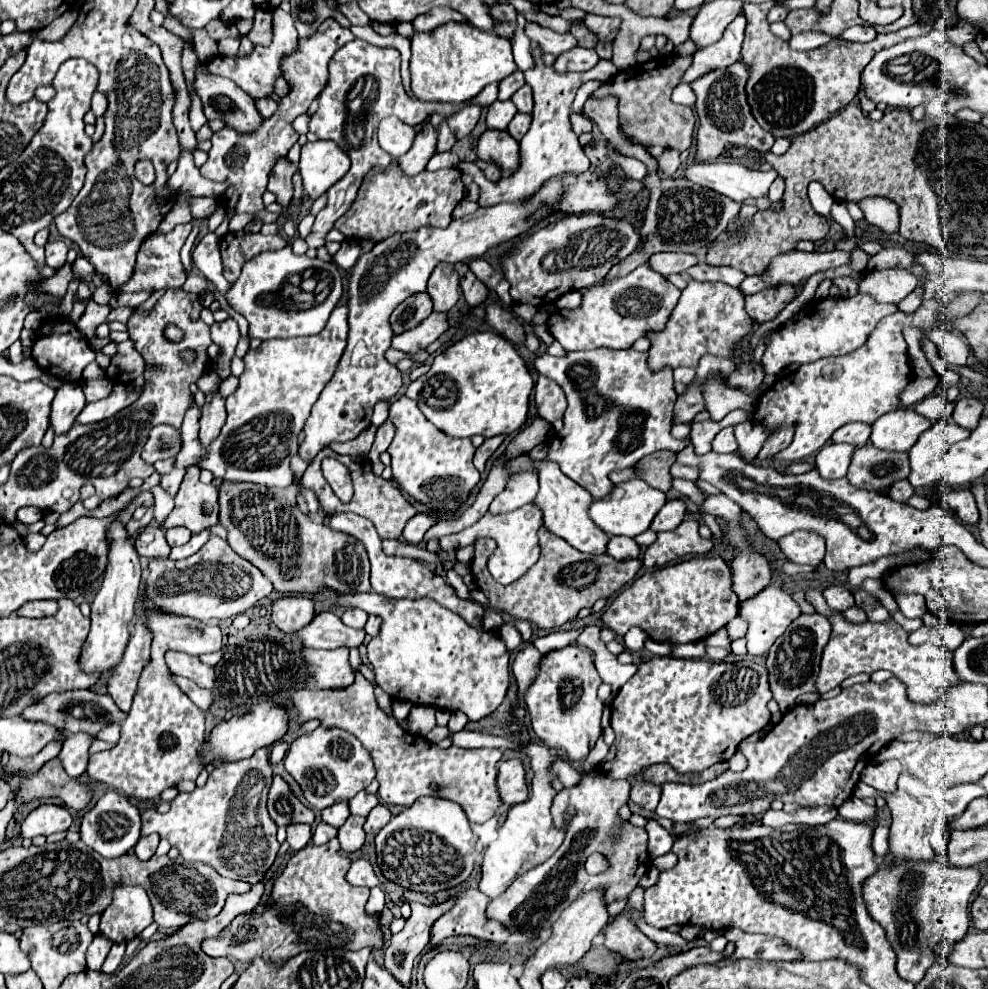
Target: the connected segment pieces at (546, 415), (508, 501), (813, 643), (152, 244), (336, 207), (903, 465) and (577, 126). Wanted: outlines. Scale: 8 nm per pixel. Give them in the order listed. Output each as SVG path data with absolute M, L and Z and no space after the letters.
M536 388L536 406L544 420L554 422L566 410L566 396L560 388Z
M534 468L528 470L520 470L516 472L506 488L494 498L494 502L490 504L490 512L492 514L504 514L504 512L512 512L524 504L530 504L538 494L538 472Z
M816 612L802 614L770 648L768 662L766 662L768 672L770 672L770 690L782 712L794 708L794 702L798 696L808 694L808 692L818 692L816 678L820 672L822 650L830 640L830 632L832 632L832 626L828 618L824 618L822 614L816 614Z
M180 224L168 234L160 234L160 232L152 234L144 242L144 246L140 248L134 276L130 278L130 282L120 286L118 292L140 292L140 290L156 292L160 288L180 288L186 282L186 276L188 276L182 262L180 262L180 248L184 246L190 230L192 230L192 224Z
M352 40L348 46L340 48L330 62L330 78L326 88L320 94L320 106L310 118L310 132L318 138L334 140L352 160L348 174L328 190L328 206L316 214L312 232L306 236L310 248L320 248L326 244L326 234L334 228L334 222L348 210L348 204L354 202L356 192L362 184L362 178L374 166L388 166L390 154L384 154L378 146L376 126L388 116L398 116L410 126L418 126L438 112L442 116L452 116L464 106L444 106L440 102L422 102L406 94L400 78L400 52L396 48L378 48L364 40Z
M872 444L858 448L848 468L848 480L866 490L884 490L910 474L908 452L886 452Z
M572 114L572 130L580 136L582 132L592 132L592 122L582 114Z

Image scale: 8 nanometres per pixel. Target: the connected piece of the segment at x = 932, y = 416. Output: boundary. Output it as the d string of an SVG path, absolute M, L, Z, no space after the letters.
M944 394L928 396L922 402L918 402L914 408L916 408L918 414L922 414L924 418L928 418L930 422L944 420L944 418L948 418L954 412L954 404L950 404Z

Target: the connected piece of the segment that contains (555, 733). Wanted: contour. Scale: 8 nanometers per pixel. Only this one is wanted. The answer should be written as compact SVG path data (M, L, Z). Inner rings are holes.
M566 646L548 652L540 662L540 672L524 692L524 704L536 736L548 746L562 746L570 760L584 760L600 738L600 718L604 710L602 700L596 696L600 684L602 678L586 648Z

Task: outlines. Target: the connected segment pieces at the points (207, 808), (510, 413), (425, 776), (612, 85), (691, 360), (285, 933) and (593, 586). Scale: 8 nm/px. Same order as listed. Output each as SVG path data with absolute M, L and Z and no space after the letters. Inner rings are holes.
M268 748L256 750L254 756L238 762L216 766L204 788L180 792L166 814L146 810L142 814L142 836L156 832L176 846L186 860L198 860L212 866L220 876L258 884L278 854L276 824L266 810L266 794L272 784L272 766ZM226 830L226 860L220 856L220 842Z
M476 332L468 334L462 340L454 342L448 350L444 350L440 356L434 358L428 374L420 376L416 382L412 382L406 390L406 396L418 402L418 408L422 414L442 432L448 436L466 436L472 438L476 434L488 438L496 434L512 434L520 430L528 420L528 404L530 404L530 392L534 388L534 380L524 364L524 360L518 356L514 346L498 336L496 332Z
M358 674L356 682L344 690L298 690L292 694L292 706L300 712L300 720L308 722L312 718L320 718L322 726L336 726L350 734L354 734L372 754L376 764L376 780L380 782L378 796L386 804L412 806L422 796L446 798L462 806L468 814L468 820L474 824L484 824L492 816L496 816L502 806L502 798L498 792L496 776L498 776L498 760L502 758L500 748L478 748L464 750L458 746L450 746L446 750L428 742L426 738L404 732L396 718L386 716L376 704L372 684Z
M660 54L658 58L644 62L642 66L636 64L620 74L616 74L614 80L608 84L602 84L592 96L602 98L608 94L614 94L620 98L618 110L620 110L620 124L622 130L638 138L646 146L662 146L662 148L676 148L676 150L688 150L692 144L694 134L694 114L688 106L676 106L670 100L672 90L680 84L684 72L692 64L692 56L678 56L678 54Z
M692 282L684 288L680 302L666 326L660 334L648 334L652 340L650 348L650 366L652 370L664 366L690 366L696 368L698 360L704 354L716 356L732 356L738 342L752 332L752 318L748 318L744 310L744 294L738 288L724 286L722 282Z
M336 838L324 846L316 846L316 844L304 846L300 852L296 852L290 858L282 876L274 882L272 902L266 906L260 904L260 908L252 914L242 914L228 928L224 928L220 936L206 940L202 944L204 952L214 958L226 956L226 958L234 958L240 962L252 962L256 956L260 956L260 958L268 958L270 962L280 964L280 962L284 962L284 958L292 958L292 956L306 952L306 950L320 950L320 948L360 950L364 946L382 948L384 942L382 942L380 924L378 924L378 920L372 920L364 912L370 890L368 888L354 888L344 880L348 866L350 866L350 860L346 856L342 856L340 844Z
M546 528L538 530L540 538L540 560L514 584L502 586L488 574L488 556L494 552L496 542L490 538L476 540L476 556L472 560L472 574L476 578L476 586L488 596L490 608L500 610L512 618L528 620L534 626L542 630L554 630L562 624L574 620L580 612L580 608L590 608L594 602L602 596L614 596L618 590L622 590L642 568L640 560L614 560L608 554L592 556L582 554L576 548L572 548L568 542L558 538L556 534L548 532Z

